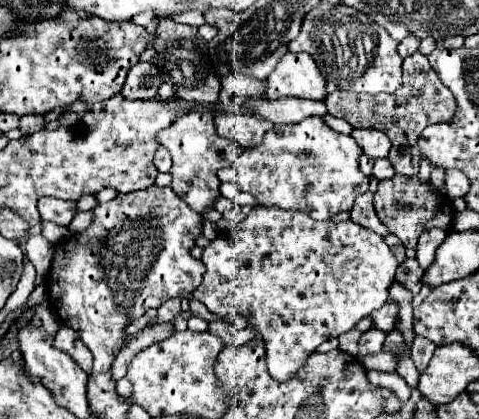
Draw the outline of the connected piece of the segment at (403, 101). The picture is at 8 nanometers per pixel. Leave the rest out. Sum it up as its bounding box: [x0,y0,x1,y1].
[324,53,456,177]

